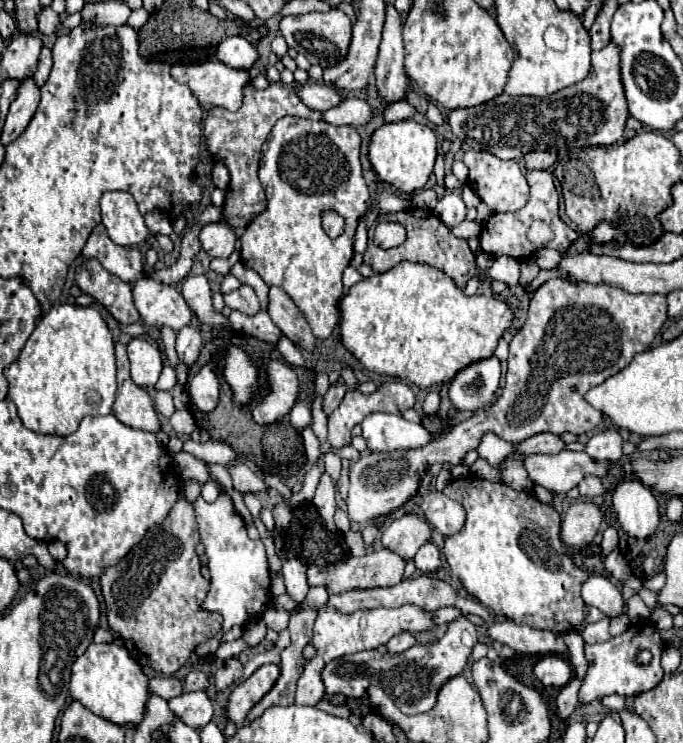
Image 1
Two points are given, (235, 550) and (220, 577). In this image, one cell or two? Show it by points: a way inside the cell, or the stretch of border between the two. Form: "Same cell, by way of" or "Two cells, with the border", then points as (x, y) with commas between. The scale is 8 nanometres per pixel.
Same cell, by way of (233, 565)

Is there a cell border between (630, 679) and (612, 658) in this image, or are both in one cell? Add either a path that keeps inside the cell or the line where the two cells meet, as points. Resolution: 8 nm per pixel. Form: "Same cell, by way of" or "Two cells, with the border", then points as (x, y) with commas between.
Same cell, by way of (623, 668)

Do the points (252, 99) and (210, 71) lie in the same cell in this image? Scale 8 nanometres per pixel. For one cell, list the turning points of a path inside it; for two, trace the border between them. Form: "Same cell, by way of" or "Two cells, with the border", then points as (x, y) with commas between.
Two cells, with the border (205, 112), (212, 110), (216, 107), (223, 107), (230, 111), (239, 110), (243, 103), (243, 88), (247, 85), (247, 82), (250, 82)

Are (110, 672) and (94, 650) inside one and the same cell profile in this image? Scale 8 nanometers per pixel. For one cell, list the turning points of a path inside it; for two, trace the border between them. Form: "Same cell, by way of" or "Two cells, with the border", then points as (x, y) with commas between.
Same cell, by way of (96, 661)

